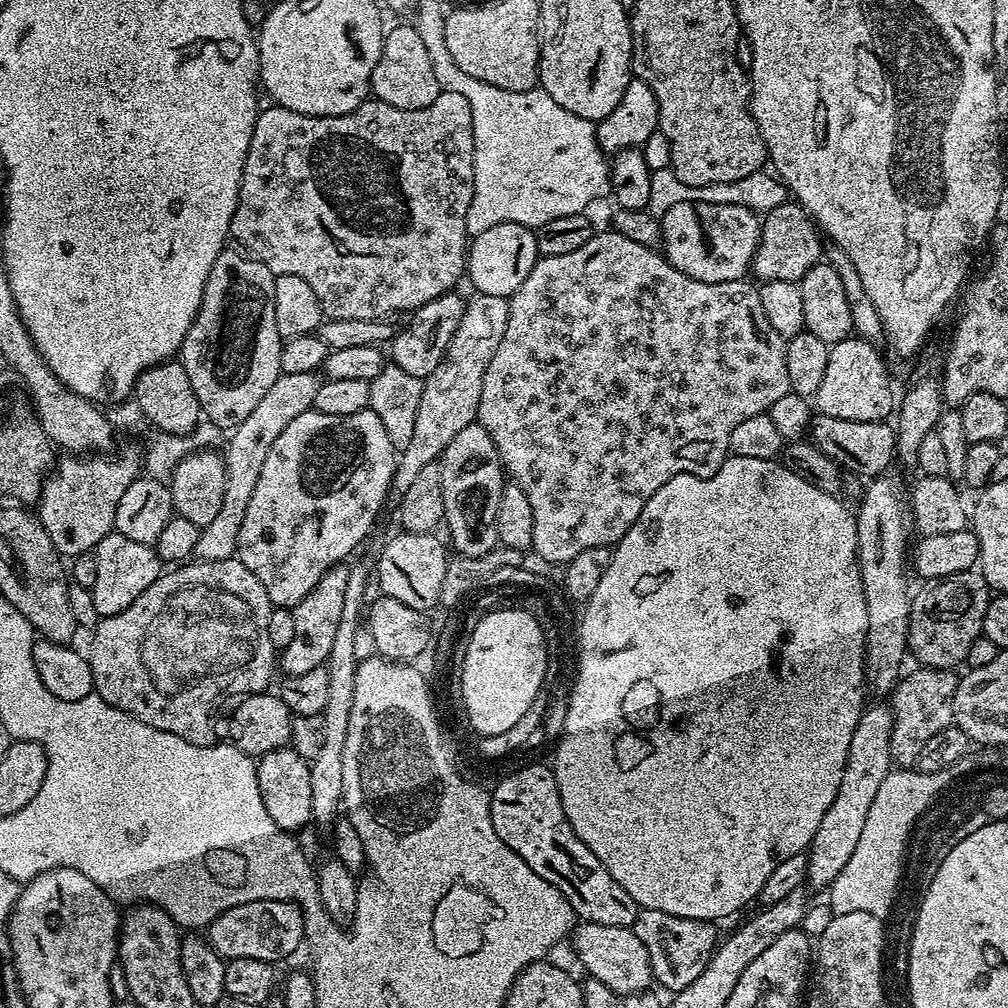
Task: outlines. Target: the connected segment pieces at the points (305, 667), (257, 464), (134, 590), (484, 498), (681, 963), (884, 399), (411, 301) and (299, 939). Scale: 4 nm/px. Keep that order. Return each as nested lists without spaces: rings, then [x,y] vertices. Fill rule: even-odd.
[[[341,562],[322,578],[318,578],[318,586],[302,598],[292,609],[294,614],[294,638],[290,646],[282,649],[278,656],[278,664],[287,675],[306,674],[315,668],[323,668],[328,663],[330,649],[334,646],[334,638],[338,635],[338,622],[342,622],[342,606],[346,599],[346,582],[348,581],[349,565]]]
[[[284,372],[266,390],[262,402],[254,406],[247,418],[241,424],[231,429],[232,437],[228,445],[222,448],[224,469],[226,470],[226,494],[222,494],[222,510],[214,522],[210,522],[205,528],[200,529],[198,546],[194,546],[194,557],[197,561],[230,560],[236,556],[238,546],[238,532],[242,530],[242,518],[246,518],[246,509],[250,507],[250,498],[254,498],[254,490],[258,487],[258,477],[262,474],[262,466],[266,463],[266,457],[270,455],[270,446],[278,439],[278,434],[298,418],[298,414],[306,414],[313,411],[316,395],[320,392],[321,377],[316,372],[303,372],[294,374]]]
[[[112,531],[102,538],[94,549],[98,558],[98,570],[90,580],[90,591],[94,598],[94,610],[101,618],[113,616],[126,606],[130,606],[139,596],[162,575],[162,561],[156,556],[156,549],[151,544],[134,542],[121,532]]]
[[[478,422],[458,430],[446,446],[438,461],[444,524],[448,528],[447,539],[461,556],[481,556],[498,544],[498,506],[502,502],[506,473],[500,455],[494,446],[494,438]]]
[[[641,908],[631,929],[634,934],[638,934],[642,946],[646,946],[646,954],[650,954],[653,981],[657,985],[661,984],[668,994],[675,994],[694,982],[706,970],[718,945],[716,927],[710,920],[678,918],[662,910]]]
[[[853,334],[829,347],[826,374],[814,397],[814,408],[819,415],[846,418],[850,422],[887,421],[893,415],[892,380],[879,350],[872,344],[875,343],[871,339]]]
[[[440,91],[438,98],[434,98],[434,102],[430,102],[430,106],[422,106],[421,108],[399,108],[398,106],[390,106],[386,102],[375,98],[369,98],[364,103],[359,104],[350,114],[342,114],[341,116],[307,116],[301,112],[295,112],[289,108],[281,108],[279,106],[271,106],[257,115],[254,122],[254,134],[250,138],[250,146],[248,153],[244,159],[244,169],[242,170],[242,182],[240,183],[240,193],[238,194],[238,206],[234,210],[234,218],[232,219],[232,230],[230,233],[233,241],[237,240],[239,247],[243,249],[249,256],[254,256],[265,264],[273,276],[298,276],[306,282],[306,286],[310,286],[310,290],[314,290],[314,298],[318,298],[320,303],[320,311],[327,319],[330,320],[378,320],[381,318],[391,317],[391,312],[404,312],[421,308],[426,302],[437,300],[442,294],[453,291],[457,287],[456,283],[462,280],[466,272],[466,257],[470,247],[470,237],[466,228],[466,214],[470,208],[472,195],[474,194],[474,134],[472,133],[470,105],[466,98],[460,93]]]
[[[259,900],[234,906],[207,925],[206,939],[225,961],[266,960],[277,962],[295,954],[305,943],[304,916],[291,900]]]

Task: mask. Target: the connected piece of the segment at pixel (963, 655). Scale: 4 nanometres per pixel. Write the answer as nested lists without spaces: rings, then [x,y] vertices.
[[[978,570],[971,572],[959,572],[958,574],[950,574],[946,578],[938,578],[937,580],[926,580],[919,585],[921,588],[915,589],[912,596],[912,609],[910,610],[910,634],[908,635],[908,651],[911,659],[916,659],[917,665],[926,668],[951,668],[953,670],[959,669],[959,664],[963,665],[970,654],[970,646],[974,646],[976,639],[980,637],[984,630],[984,619],[986,618],[986,606],[990,599],[990,589],[988,584],[984,581],[983,574]]]

